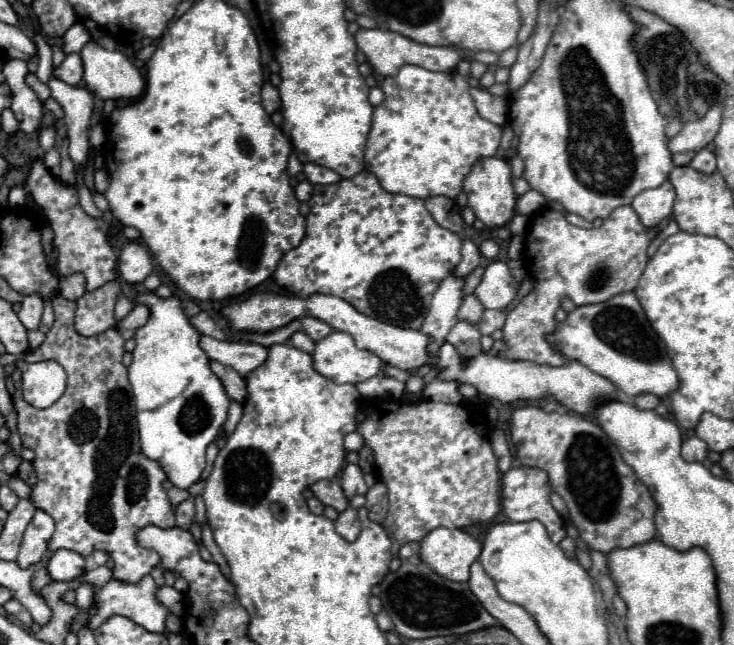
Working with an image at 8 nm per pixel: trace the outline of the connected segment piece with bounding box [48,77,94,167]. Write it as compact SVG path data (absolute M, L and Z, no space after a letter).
M50 77L48 81L52 97L62 105L64 109L64 123L68 127L68 139L70 139L70 157L76 163L76 167L84 165L88 159L88 121L94 109L92 93L86 91L82 85L68 85L56 77Z

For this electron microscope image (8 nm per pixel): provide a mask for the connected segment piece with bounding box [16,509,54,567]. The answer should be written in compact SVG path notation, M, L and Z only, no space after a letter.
M42 509L36 511L34 519L30 521L30 525L26 527L22 545L20 545L20 553L18 553L18 565L20 567L30 567L34 563L38 563L46 551L48 551L48 541L54 535L54 521L48 513L44 513Z

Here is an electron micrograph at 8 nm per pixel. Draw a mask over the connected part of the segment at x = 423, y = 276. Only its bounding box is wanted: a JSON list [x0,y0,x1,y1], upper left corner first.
[274,171,462,329]

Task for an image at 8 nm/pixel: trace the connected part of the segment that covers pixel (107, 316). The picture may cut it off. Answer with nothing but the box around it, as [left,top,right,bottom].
[74,279,122,337]

